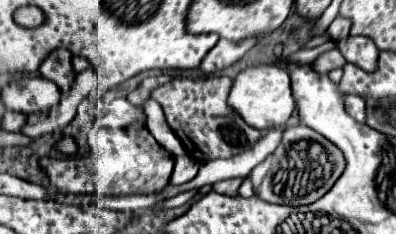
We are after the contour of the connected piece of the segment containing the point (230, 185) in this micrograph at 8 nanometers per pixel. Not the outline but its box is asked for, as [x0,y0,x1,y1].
[212,178,242,196]

